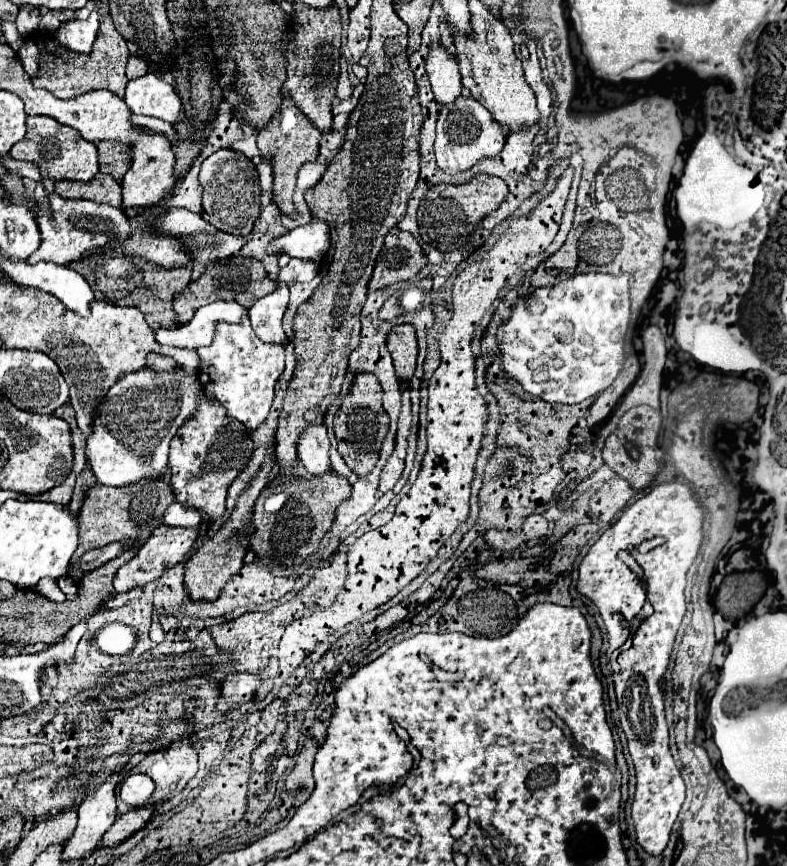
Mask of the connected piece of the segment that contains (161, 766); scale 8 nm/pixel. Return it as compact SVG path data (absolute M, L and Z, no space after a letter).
M181 739L165 749L149 753L141 761L141 773L157 779L157 793L151 803L169 801L179 795L197 773L197 753L189 739Z

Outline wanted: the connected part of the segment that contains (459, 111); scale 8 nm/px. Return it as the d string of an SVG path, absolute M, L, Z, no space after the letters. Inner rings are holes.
M461 97L461 99L455 99L451 107L441 107L439 119L437 119L435 157L437 157L437 167L447 175L467 171L481 159L497 157L503 145L505 145L503 129L491 119L491 115L485 111L483 105L475 103L475 99Z

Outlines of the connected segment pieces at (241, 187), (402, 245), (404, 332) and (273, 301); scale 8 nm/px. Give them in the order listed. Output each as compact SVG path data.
M219 149L203 161L199 185L203 191L203 219L227 233L247 237L261 209L261 189L255 163L233 149Z
M393 231L385 237L383 251L375 263L369 289L381 289L413 279L427 265L427 257L417 239L407 231Z
M411 325L395 327L387 337L387 347L395 363L395 375L399 381L411 381L417 361L417 337Z
M281 285L281 287L277 287L277 291L269 293L267 297L261 297L249 309L251 327L261 341L277 343L277 345L283 345L287 341L287 335L281 325L287 303L289 303L289 289L285 289L285 285Z

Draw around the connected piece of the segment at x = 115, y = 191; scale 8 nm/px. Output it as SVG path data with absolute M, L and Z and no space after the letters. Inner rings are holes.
M107 173L95 175L91 183L55 183L55 193L63 199L87 199L99 205L121 207L121 187Z

